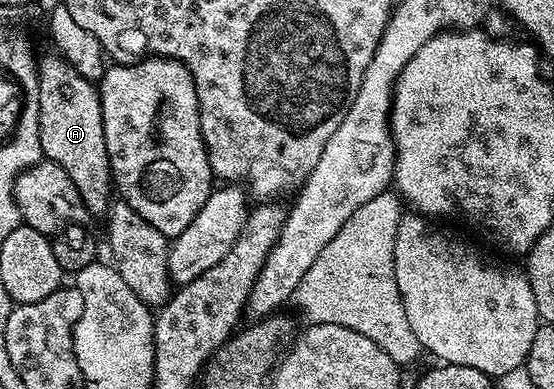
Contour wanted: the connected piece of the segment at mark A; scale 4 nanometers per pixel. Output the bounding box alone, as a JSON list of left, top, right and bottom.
[37,54,112,217]

